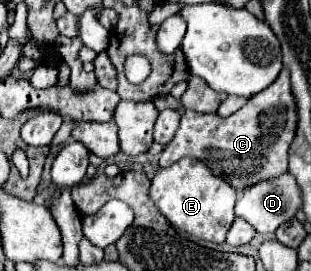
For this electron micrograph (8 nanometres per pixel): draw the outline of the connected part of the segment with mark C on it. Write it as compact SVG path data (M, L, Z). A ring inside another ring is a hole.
M283 69L273 85L269 85L263 93L251 97L247 105L243 105L227 119L219 117L217 113L203 115L195 111L185 111L181 115L181 125L175 131L175 137L159 157L159 167L169 167L181 157L191 155L203 161L217 177L225 179L235 189L243 189L257 181L279 177L287 171L287 153L295 137L295 125L295 97L291 93L289 73L287 69ZM265 145L267 155L263 155Z

